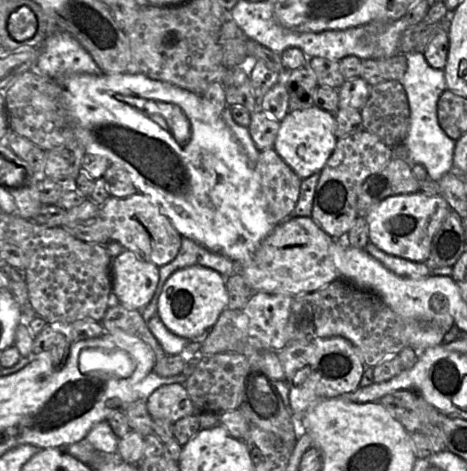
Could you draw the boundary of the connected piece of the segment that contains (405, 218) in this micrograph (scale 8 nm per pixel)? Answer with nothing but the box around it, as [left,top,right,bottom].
[365,192,451,262]

